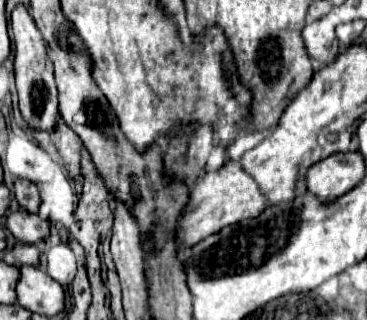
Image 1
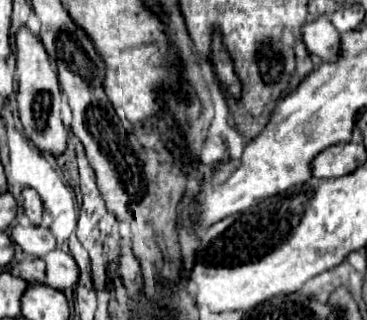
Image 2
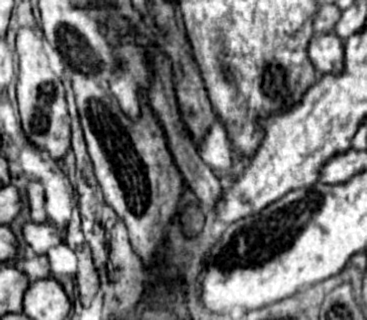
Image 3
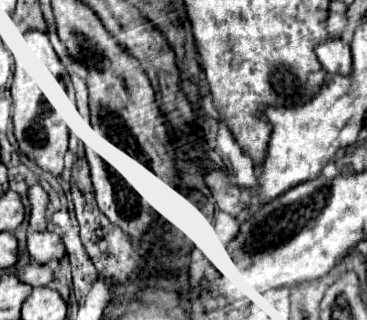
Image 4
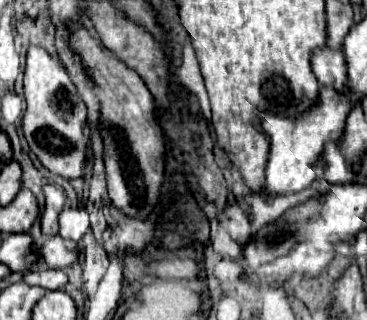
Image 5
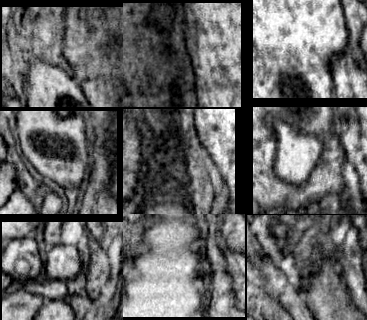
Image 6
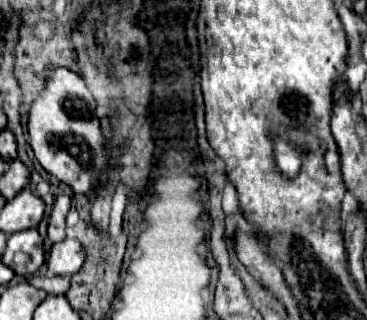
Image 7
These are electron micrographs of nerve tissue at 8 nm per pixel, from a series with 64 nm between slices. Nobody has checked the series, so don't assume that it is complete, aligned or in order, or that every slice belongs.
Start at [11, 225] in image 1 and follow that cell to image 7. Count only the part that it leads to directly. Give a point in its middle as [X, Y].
[66, 258]

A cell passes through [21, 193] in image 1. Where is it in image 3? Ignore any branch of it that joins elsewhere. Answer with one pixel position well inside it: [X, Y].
[37, 196]

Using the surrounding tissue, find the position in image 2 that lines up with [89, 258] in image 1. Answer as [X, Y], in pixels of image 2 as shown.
[90, 266]

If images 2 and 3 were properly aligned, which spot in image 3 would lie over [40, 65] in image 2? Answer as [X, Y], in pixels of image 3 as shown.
[39, 57]

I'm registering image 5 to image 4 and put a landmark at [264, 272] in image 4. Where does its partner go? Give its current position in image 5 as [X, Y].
[264, 280]

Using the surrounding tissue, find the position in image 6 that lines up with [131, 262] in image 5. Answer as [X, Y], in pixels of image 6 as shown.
[126, 255]

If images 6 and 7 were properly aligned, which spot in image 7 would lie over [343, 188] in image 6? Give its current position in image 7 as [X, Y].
[335, 188]

